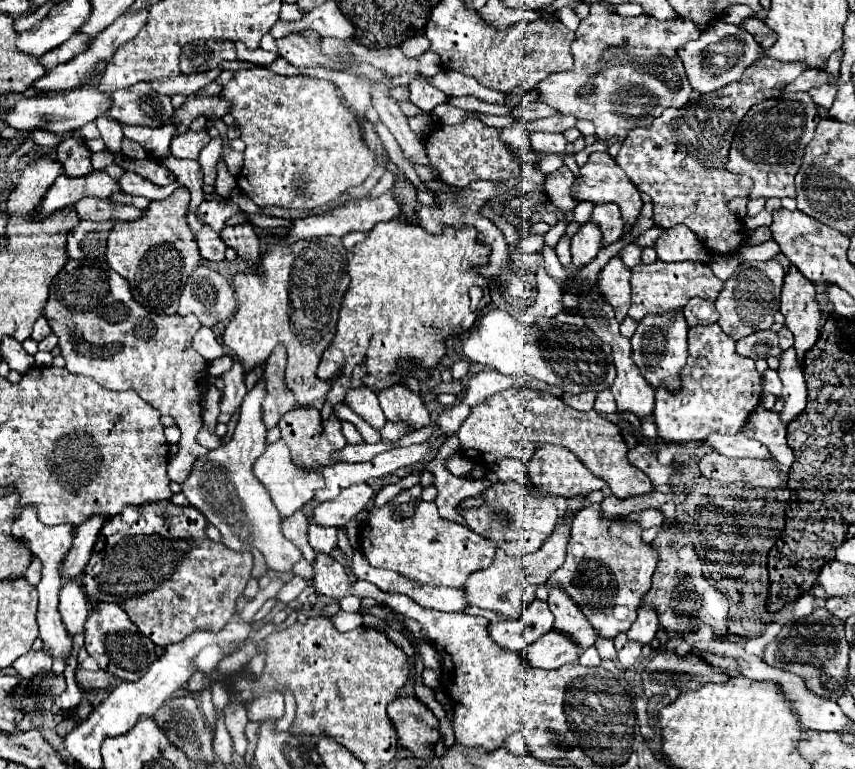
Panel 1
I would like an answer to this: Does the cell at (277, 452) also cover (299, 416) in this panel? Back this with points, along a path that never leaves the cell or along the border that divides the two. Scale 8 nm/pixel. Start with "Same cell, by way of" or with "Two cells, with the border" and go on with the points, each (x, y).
Two cells, with the border (281, 438), (290, 448), (297, 464), (307, 468), (320, 469)

